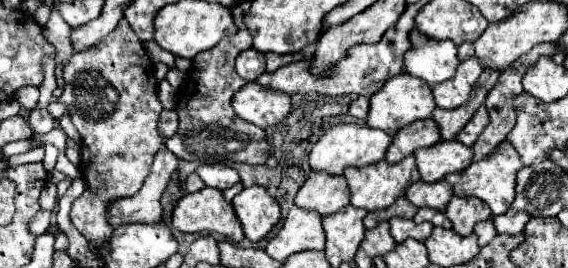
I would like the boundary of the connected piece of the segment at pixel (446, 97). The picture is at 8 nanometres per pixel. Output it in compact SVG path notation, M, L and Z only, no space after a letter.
M476 57L462 61L452 79L442 81L432 87L432 95L436 99L436 105L442 109L456 109L458 105L466 103L480 73L482 73L482 65Z

